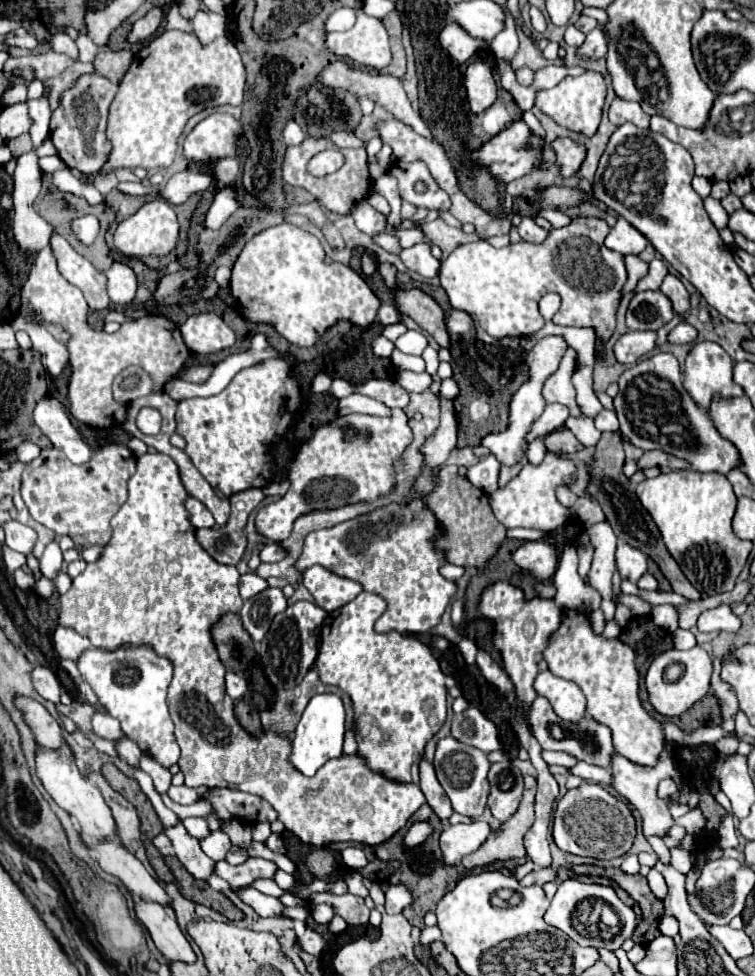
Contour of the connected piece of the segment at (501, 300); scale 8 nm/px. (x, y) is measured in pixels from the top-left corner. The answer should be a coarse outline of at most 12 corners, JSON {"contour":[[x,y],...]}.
{"contour":[[583,216],[545,242],[463,244],[439,278],[493,338],[559,326],[603,340],[627,280]]}

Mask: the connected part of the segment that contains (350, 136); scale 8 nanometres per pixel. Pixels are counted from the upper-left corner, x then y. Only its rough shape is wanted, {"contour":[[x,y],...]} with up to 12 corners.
{"contour":[[337,130],[329,140],[337,148],[365,148],[353,130]]}

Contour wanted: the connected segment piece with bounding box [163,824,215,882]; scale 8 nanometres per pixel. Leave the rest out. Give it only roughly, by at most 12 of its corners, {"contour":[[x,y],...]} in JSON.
{"contour":[[183,824],[163,828],[179,862],[197,880],[211,878],[215,862]]}

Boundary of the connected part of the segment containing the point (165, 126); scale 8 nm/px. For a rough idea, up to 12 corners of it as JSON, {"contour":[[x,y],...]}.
{"contour":[[177,4],[133,58],[101,174],[171,166],[207,106],[243,102],[229,36],[201,46]]}

